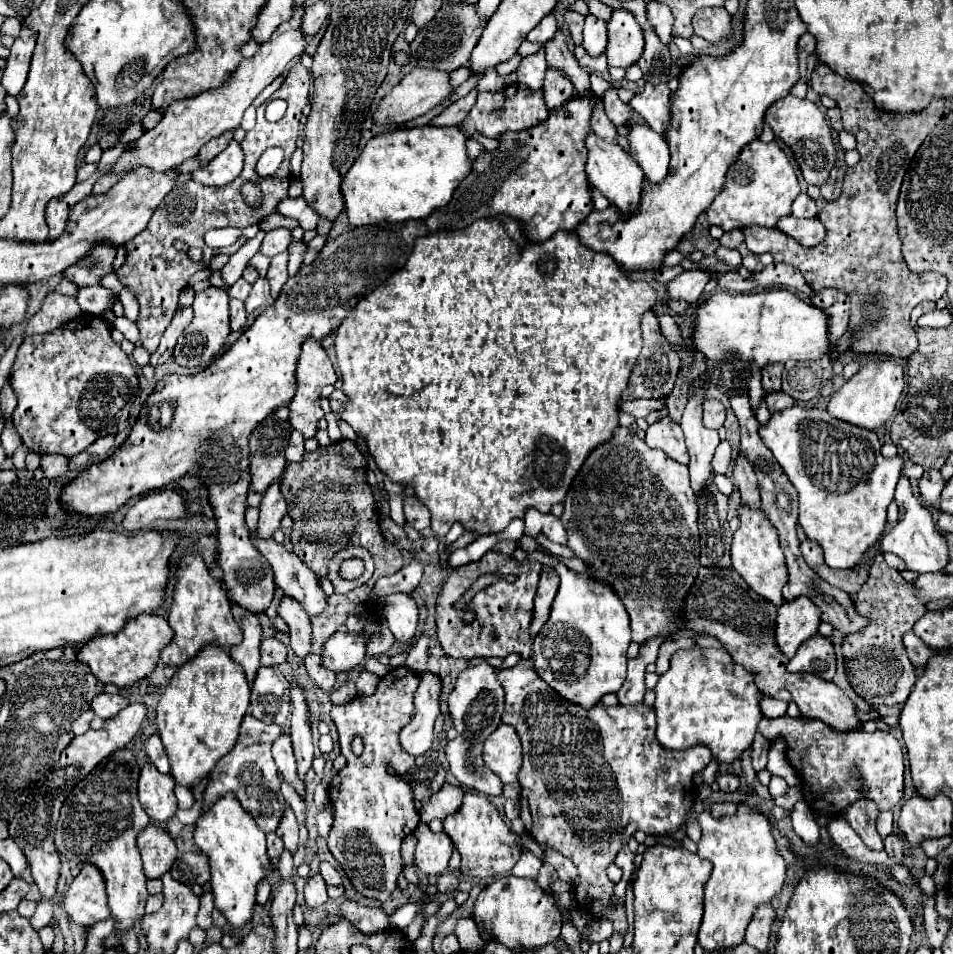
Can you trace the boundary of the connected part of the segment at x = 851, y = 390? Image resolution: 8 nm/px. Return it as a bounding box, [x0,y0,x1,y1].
[827,357,905,429]

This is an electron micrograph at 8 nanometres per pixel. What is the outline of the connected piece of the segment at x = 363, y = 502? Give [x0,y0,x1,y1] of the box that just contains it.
[281,439,403,579]

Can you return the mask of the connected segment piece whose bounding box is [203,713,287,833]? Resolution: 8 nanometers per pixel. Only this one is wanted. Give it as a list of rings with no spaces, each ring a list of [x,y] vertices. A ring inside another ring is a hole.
[[[247,713],[241,723],[235,747],[227,755],[223,755],[223,759],[219,759],[219,763],[211,771],[209,785],[203,793],[203,797],[205,797],[203,809],[207,809],[223,793],[235,793],[239,803],[243,803],[243,807],[255,817],[259,829],[265,833],[275,833],[281,823],[283,811],[287,807],[287,803],[279,791],[281,775],[271,757],[271,743],[279,737],[279,733],[281,733],[279,725],[267,725],[259,719],[255,719],[251,713]]]

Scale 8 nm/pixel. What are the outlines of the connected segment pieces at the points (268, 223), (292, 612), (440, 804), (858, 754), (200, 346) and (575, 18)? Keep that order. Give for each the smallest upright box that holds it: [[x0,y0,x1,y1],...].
[[259,213,299,231],[277,595,311,659],[421,783,463,823],[759,719,903,815],[175,287,231,373],[565,11,585,45]]

